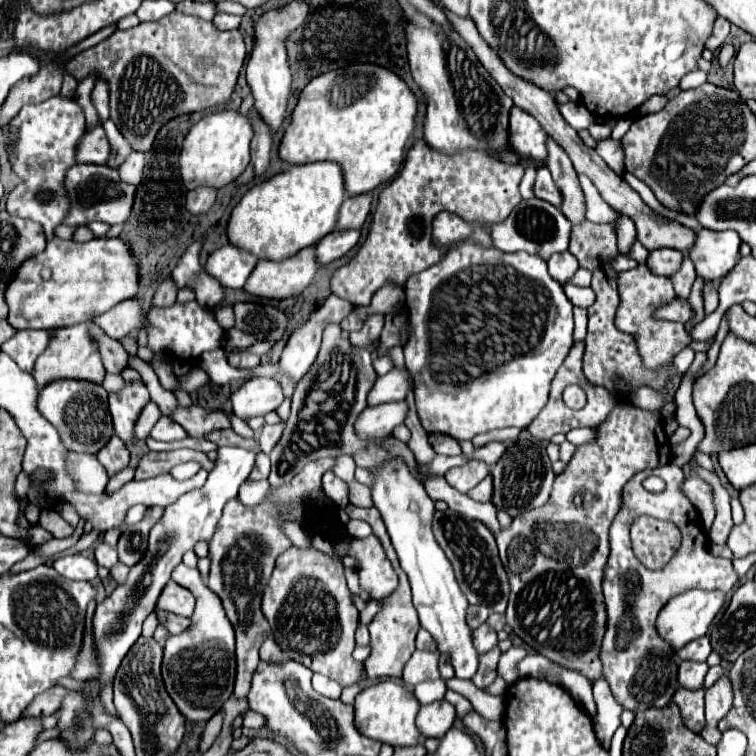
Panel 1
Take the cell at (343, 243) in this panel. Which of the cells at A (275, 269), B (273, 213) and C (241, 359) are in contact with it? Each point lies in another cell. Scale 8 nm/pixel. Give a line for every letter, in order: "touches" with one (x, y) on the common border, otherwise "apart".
A: touches (315, 257)
B: touches (323, 236)
C: apart

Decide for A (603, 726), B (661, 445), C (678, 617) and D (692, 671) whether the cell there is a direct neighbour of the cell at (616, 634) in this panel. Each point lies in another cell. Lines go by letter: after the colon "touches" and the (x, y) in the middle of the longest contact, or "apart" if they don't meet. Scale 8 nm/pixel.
A: touches (612, 694)
B: touches (606, 617)
C: touches (667, 603)
D: touches (676, 674)

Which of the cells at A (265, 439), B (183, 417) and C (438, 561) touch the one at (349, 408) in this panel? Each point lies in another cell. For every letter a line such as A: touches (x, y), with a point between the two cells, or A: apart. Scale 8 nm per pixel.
A: touches (279, 438)
B: apart
C: touches (403, 462)

